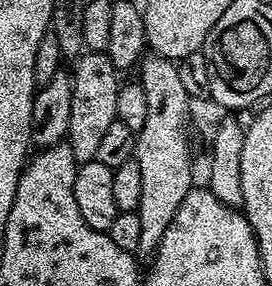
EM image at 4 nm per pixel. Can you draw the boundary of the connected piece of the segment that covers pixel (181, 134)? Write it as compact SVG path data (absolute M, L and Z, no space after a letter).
M148 54L139 63L139 70L138 83L147 96L147 117L144 118L144 126L135 137L134 159L140 166L140 174L143 176L143 193L137 211L140 218L138 252L148 256L158 248L164 230L171 224L176 210L194 186L191 176L190 144L186 132L192 101L181 83L175 61Z

